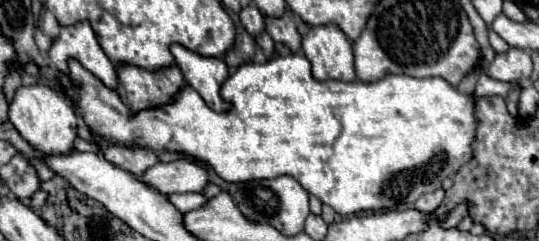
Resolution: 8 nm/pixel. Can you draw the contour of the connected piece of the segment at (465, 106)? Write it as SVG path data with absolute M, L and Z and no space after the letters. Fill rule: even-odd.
M284 55L284 57L274 57L274 59L268 59L266 63L246 63L246 65L240 65L236 69L234 75L230 75L224 83L224 89L222 89L222 97L232 103L232 109L226 111L226 113L214 113L210 107L202 107L202 97L196 95L196 91L188 85L182 87L182 91L176 95L176 101L166 105L166 107L160 107L160 109L150 109L150 111L142 111L138 115L132 115L128 119L126 115L126 107L120 99L120 95L108 87L102 87L102 83L98 83L98 79L94 79L94 75L90 75L80 63L70 63L70 81L72 81L72 89L66 91L66 95L70 97L70 101L74 103L76 111L82 115L82 119L86 121L86 125L96 131L98 135L102 137L108 137L120 145L140 145L140 147L148 147L148 149L170 149L170 151L180 151L180 153L188 153L196 159L202 159L206 161L224 181L234 181L234 183L242 183L242 181L250 181L250 179L274 179L274 177L280 177L280 175L292 175L308 193L316 195L322 203L330 205L338 215L354 215L358 211L378 211L378 209L390 209L390 207L396 207L400 203L404 203L404 197L408 195L400 183L404 183L404 187L408 189L410 183L416 181L416 199L422 195L422 193L430 193L430 191L436 191L440 189L442 181L450 175L454 175L464 163L468 163L472 159L472 143L474 143L474 137L476 137L476 117L474 117L474 95L466 95L466 93L460 93L454 85L450 85L448 81L444 81L442 77L426 77L426 79L416 79L416 77L410 77L410 75L386 75L374 83L364 83L364 81L350 81L350 83L344 83L344 81L334 81L334 79L328 79L328 81L316 81L312 77L312 65L310 61L304 57L304 55Z

